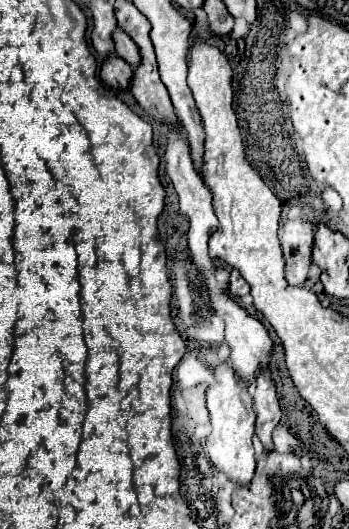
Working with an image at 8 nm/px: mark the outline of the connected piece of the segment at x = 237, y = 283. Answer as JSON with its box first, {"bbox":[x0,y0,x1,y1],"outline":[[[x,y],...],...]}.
{"bbox":[228,269,250,297],"outline":[[[236,269],[230,273],[228,291],[230,291],[230,295],[236,295],[236,297],[242,297],[242,295],[248,295],[248,293],[250,293],[248,283],[244,281],[244,277],[242,277],[242,275],[240,275]]]}

